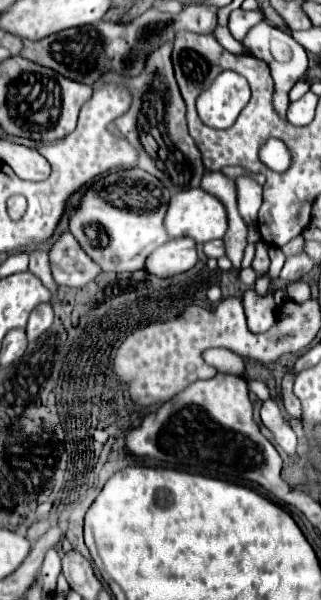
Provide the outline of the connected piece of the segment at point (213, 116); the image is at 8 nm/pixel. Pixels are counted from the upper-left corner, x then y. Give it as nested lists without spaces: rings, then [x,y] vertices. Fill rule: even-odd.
[[[224,71],[210,89],[206,89],[196,100],[200,119],[216,129],[234,125],[240,111],[250,101],[250,85],[244,77],[232,71]]]

